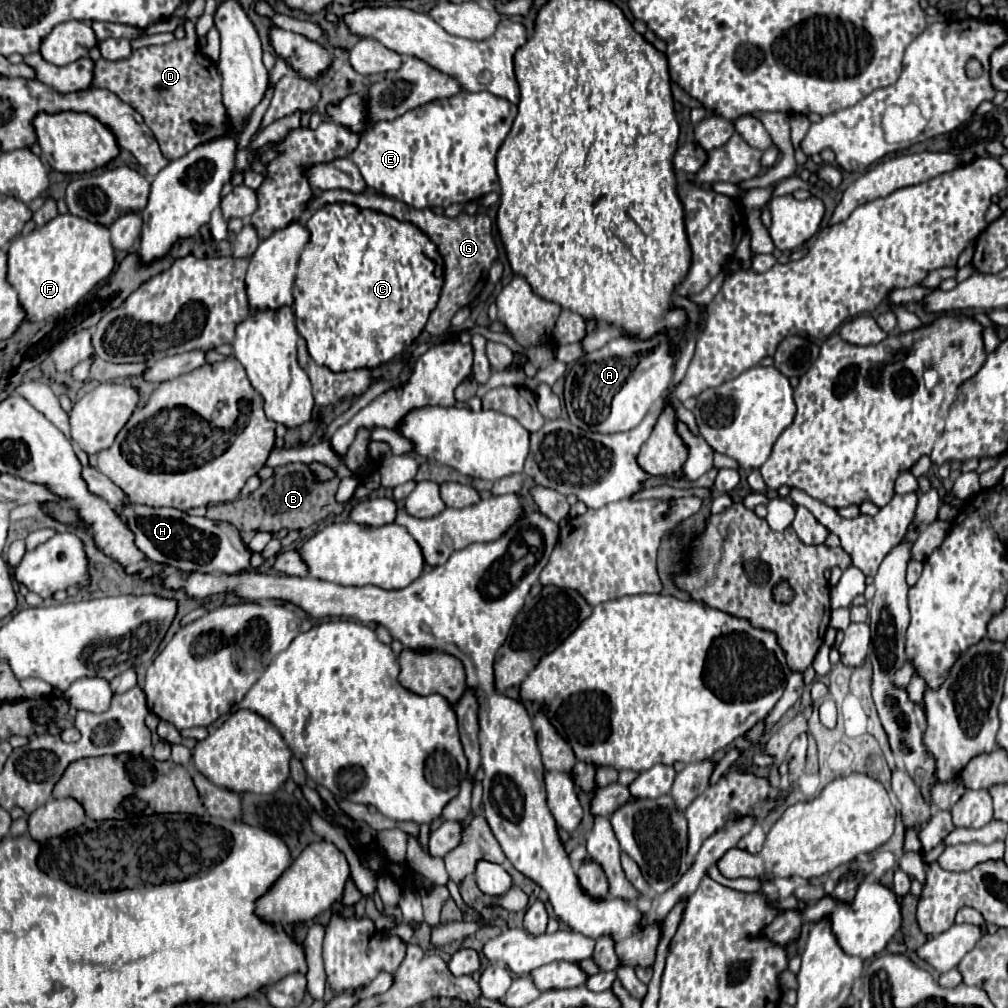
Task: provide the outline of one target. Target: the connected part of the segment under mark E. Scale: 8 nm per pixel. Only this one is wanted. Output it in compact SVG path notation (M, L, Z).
M462 89L454 97L406 111L394 121L376 121L370 131L366 131L368 103L364 103L364 97L348 95L340 105L328 107L328 115L334 123L348 127L352 133L362 133L354 149L354 163L366 185L416 209L446 209L452 203L464 205L492 191L498 193L496 153L516 119L516 111L516 105L488 91L472 93Z

